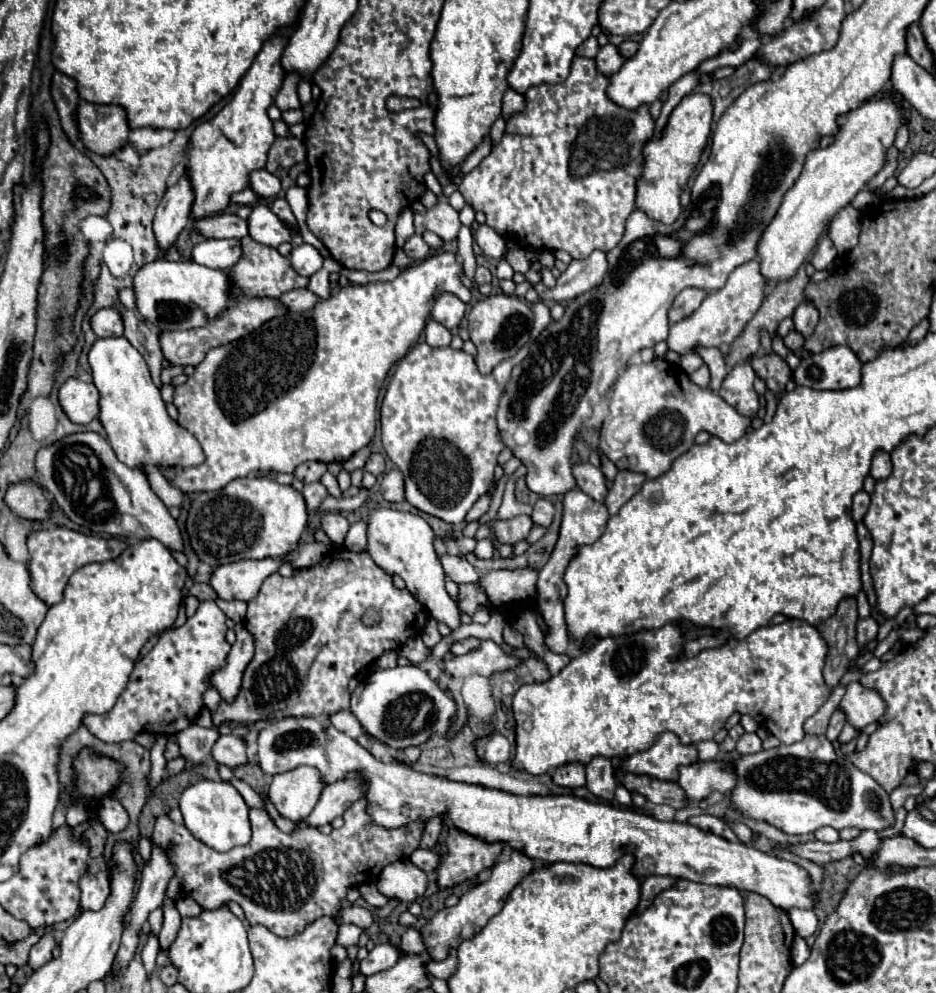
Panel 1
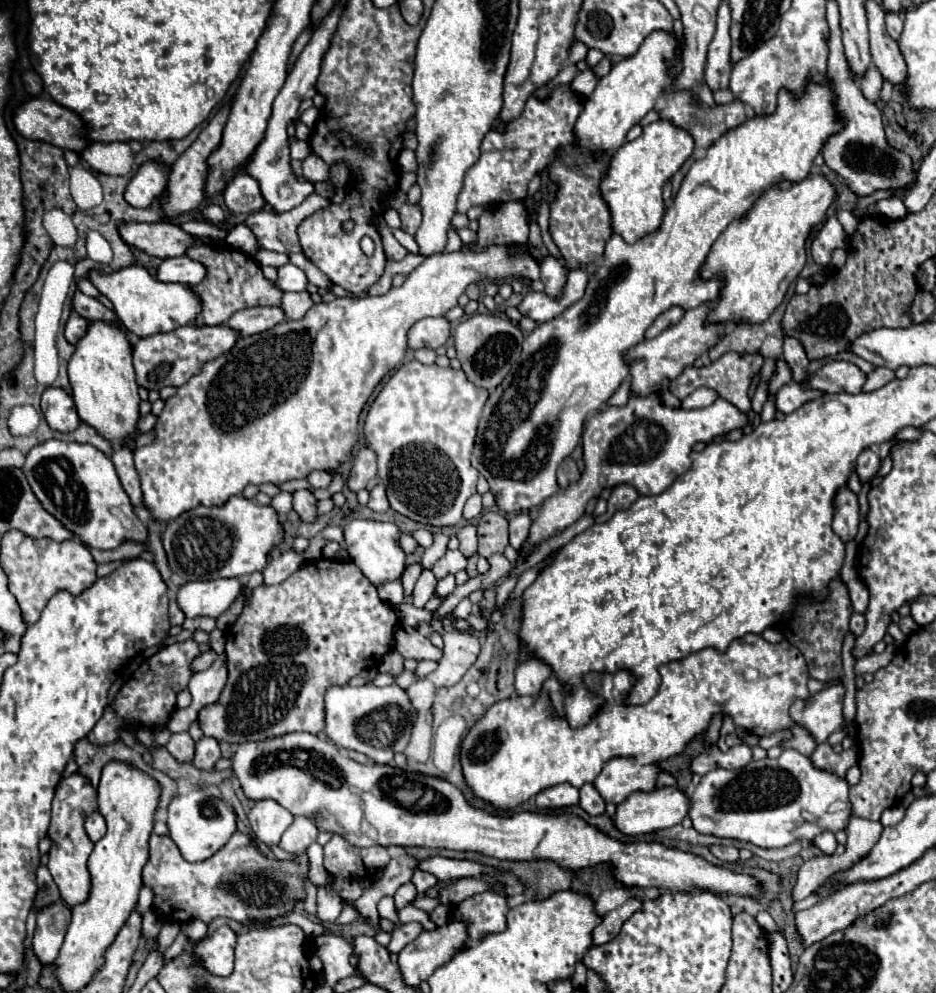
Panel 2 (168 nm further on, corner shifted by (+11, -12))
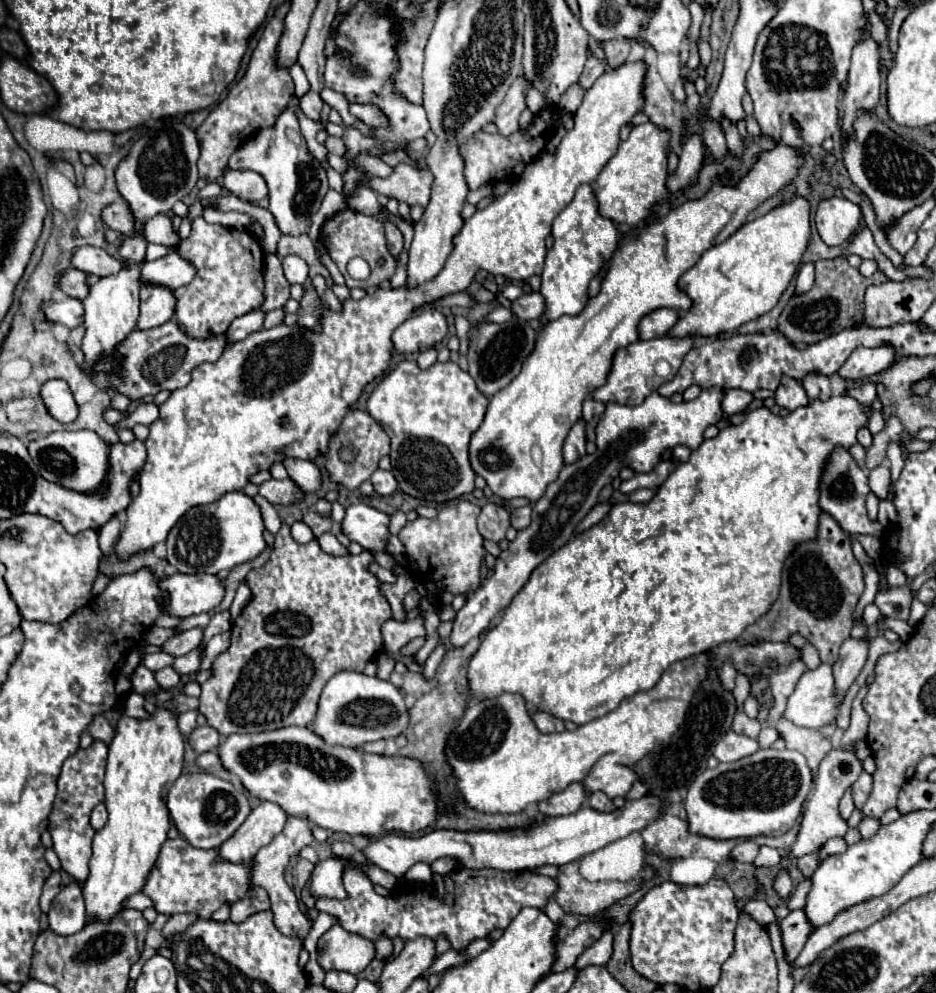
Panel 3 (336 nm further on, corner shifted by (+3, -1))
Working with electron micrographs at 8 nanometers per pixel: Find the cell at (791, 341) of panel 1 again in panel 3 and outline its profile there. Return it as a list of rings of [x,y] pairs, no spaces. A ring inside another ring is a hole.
[[[783,377],[779,389],[775,391],[775,403],[779,407],[795,411],[799,407],[809,405],[809,397],[807,397],[807,393],[805,393],[805,389],[803,389],[801,383],[791,381],[791,377]]]

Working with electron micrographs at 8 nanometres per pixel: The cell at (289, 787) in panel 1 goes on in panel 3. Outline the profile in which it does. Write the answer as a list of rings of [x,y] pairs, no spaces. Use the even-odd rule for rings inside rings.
[[[263,801],[259,807],[251,811],[245,823],[235,831],[231,839],[227,839],[217,851],[223,861],[229,863],[247,863],[255,853],[273,841],[275,835],[281,833],[287,821],[287,813],[279,809],[279,805],[271,801]]]

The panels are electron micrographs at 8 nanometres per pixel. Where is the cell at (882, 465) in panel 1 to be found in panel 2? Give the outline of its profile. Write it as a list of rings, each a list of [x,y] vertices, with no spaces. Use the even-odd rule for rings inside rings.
[[[871,448],[863,450],[857,458],[857,476],[859,476],[859,480],[869,482],[879,472],[879,466],[881,466],[879,454],[873,452]]]

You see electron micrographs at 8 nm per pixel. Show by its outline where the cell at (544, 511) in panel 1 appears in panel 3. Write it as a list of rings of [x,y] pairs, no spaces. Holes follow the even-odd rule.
[[[529,505],[519,507],[519,509],[513,509],[513,513],[511,513],[511,525],[513,525],[517,531],[525,529],[529,523],[531,523],[531,507],[529,507]]]

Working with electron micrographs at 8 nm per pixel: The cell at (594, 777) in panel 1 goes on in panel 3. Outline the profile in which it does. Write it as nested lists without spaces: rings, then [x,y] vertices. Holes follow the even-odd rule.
[[[591,793],[591,797],[589,797],[589,805],[593,807],[593,809],[597,809],[597,811],[613,811],[615,809],[615,805],[613,805],[613,801],[605,795],[605,793]]]

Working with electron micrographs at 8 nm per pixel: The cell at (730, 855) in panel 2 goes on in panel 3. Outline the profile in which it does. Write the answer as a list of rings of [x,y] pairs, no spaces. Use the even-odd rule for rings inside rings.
[[[743,841],[733,849],[733,859],[741,863],[753,863],[757,853],[759,853],[759,845],[755,845],[753,841]]]

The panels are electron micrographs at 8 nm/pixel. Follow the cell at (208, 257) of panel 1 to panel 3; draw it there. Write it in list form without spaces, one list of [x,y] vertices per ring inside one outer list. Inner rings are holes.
[[[173,251],[171,255],[163,259],[147,261],[141,273],[143,273],[143,281],[149,285],[163,285],[167,289],[179,289],[195,277],[195,267],[183,257],[179,257],[177,251]]]

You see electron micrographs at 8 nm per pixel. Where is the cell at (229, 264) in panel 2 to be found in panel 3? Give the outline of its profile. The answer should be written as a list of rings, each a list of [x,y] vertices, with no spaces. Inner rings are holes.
[[[197,217],[191,223],[189,239],[185,239],[177,245],[177,253],[183,259],[191,261],[197,269],[197,275],[193,277],[193,281],[189,285],[175,289],[175,299],[177,299],[175,321],[185,331],[187,337],[207,339],[207,337],[221,335],[227,331],[227,327],[231,325],[231,321],[235,317],[241,317],[253,309],[259,309],[259,305],[263,303],[263,259],[265,259],[265,253],[261,249],[259,239],[253,239],[249,231],[229,229],[219,223],[211,225],[211,223],[205,223],[203,217]]]

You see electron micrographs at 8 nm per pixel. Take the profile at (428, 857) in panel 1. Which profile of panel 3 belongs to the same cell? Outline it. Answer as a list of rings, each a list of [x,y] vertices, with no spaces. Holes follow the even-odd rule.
[[[441,857],[441,859],[437,859],[437,861],[431,863],[431,869],[433,869],[435,873],[439,873],[439,875],[447,875],[447,873],[451,873],[455,867],[457,867],[457,861],[455,861],[453,857]]]

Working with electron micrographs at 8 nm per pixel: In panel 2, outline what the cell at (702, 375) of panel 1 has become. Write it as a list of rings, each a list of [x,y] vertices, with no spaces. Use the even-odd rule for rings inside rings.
[[[699,388],[699,390],[695,390],[693,394],[689,394],[689,396],[685,396],[683,400],[681,400],[681,408],[687,408],[687,410],[695,410],[695,408],[705,408],[705,406],[709,406],[709,404],[713,404],[717,400],[717,396],[715,396],[715,392],[711,392],[709,388]]]

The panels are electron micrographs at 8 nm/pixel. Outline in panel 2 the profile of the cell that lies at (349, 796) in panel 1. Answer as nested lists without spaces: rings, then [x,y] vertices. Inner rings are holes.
[[[297,816],[295,822],[289,826],[289,830],[281,836],[279,846],[285,852],[305,852],[311,842],[317,840],[319,828],[309,816]]]

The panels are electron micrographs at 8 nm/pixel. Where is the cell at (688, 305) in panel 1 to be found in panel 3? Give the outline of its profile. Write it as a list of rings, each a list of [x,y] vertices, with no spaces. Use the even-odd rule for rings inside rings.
[[[655,309],[649,315],[645,315],[639,323],[639,339],[655,339],[663,337],[671,325],[675,325],[675,317],[679,317],[679,311],[675,309]]]

